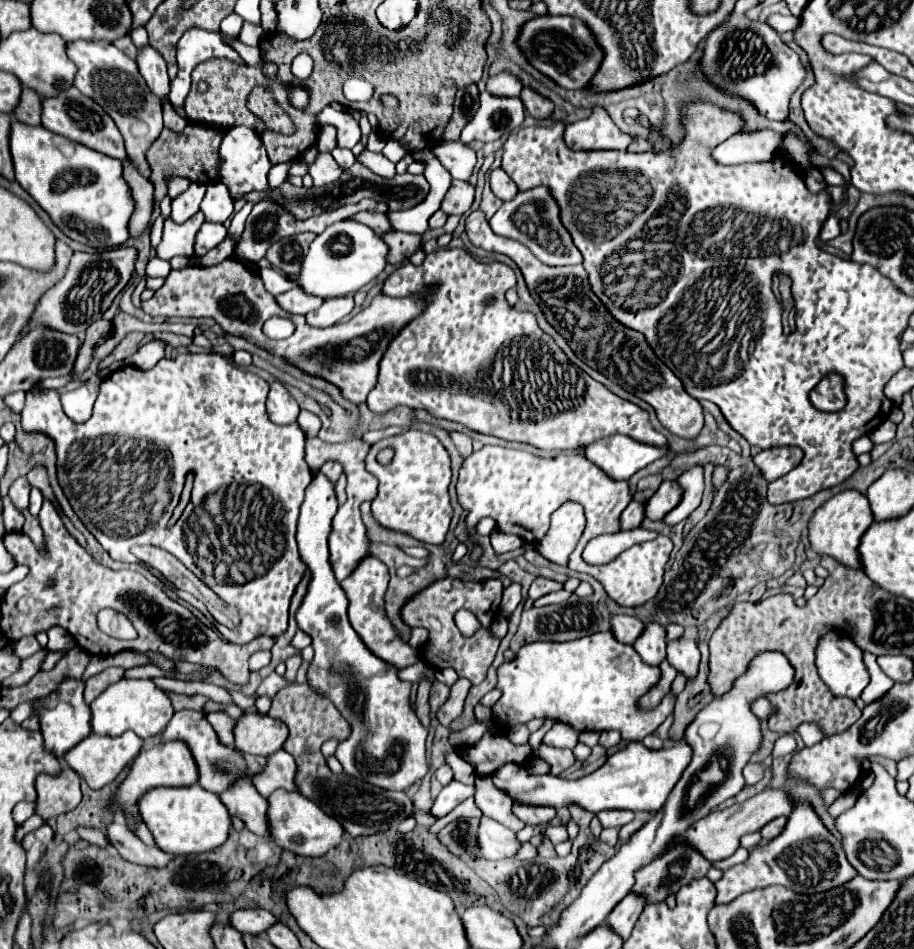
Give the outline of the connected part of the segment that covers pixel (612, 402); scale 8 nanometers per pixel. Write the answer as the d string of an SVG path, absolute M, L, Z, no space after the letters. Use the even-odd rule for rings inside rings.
M439 248L427 254L421 266L405 262L401 268L397 268L385 280L381 292L391 298L421 294L425 298L425 310L389 342L389 348L379 362L377 386L367 398L369 410L375 414L385 414L395 406L423 408L437 418L447 418L471 430L507 441L533 444L541 450L575 450L599 440L603 434L625 434L641 442L667 446L665 436L653 430L645 410L629 400L619 398L579 366L569 362L555 340L537 326L533 312L519 312L507 304L505 290L511 286L515 286L515 272L509 266L499 262L477 262L463 248ZM487 296L495 296L491 308L485 306ZM575 392L583 392L577 406ZM515 414L519 414L521 420L513 420Z

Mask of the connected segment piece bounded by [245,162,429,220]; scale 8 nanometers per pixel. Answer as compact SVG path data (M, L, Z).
M355 162L349 170L345 170L341 174L341 178L325 188L297 188L293 186L291 182L285 182L281 184L281 188L277 190L269 190L269 192L251 192L245 196L246 201L251 201L253 204L257 204L257 200L265 200L265 198L271 198L273 202L281 204L287 212L291 212L295 218L299 220L305 220L305 218L311 218L311 216L317 216L317 214L323 214L323 212L331 212L331 210L337 210L345 204L355 204L363 198L373 198L373 200L383 200L389 210L405 210L405 208L413 208L417 206L421 200L425 200L425 196L429 194L429 184L425 180L423 174L397 174L393 178L381 178L377 176L375 172L371 172L369 168L365 168L363 164Z

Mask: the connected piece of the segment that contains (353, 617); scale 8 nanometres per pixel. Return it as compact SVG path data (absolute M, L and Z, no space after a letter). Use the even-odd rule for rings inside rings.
M365 556L357 568L341 582L341 588L345 590L347 594L347 600L349 600L349 620L351 620L351 626L355 628L355 632L359 634L359 638L363 640L363 644L375 654L379 656L381 660L385 660L389 666L401 670L409 664L415 664L419 660L417 652L403 640L399 640L397 632L393 630L391 622L387 620L385 612L383 612L383 596L385 596L385 590L387 590L387 582L389 582L389 570L387 566L375 558L375 556Z

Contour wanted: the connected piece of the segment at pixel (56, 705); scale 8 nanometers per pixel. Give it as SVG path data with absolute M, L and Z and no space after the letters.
M65 678L51 694L41 696L37 700L19 704L13 712L11 718L15 722L23 722L29 716L37 716L39 724L41 724L41 732L45 738L45 746L47 750L51 750L57 758L61 758L67 750L71 750L77 742L81 742L85 736L91 734L91 710L83 700L83 680L73 680L73 678Z

